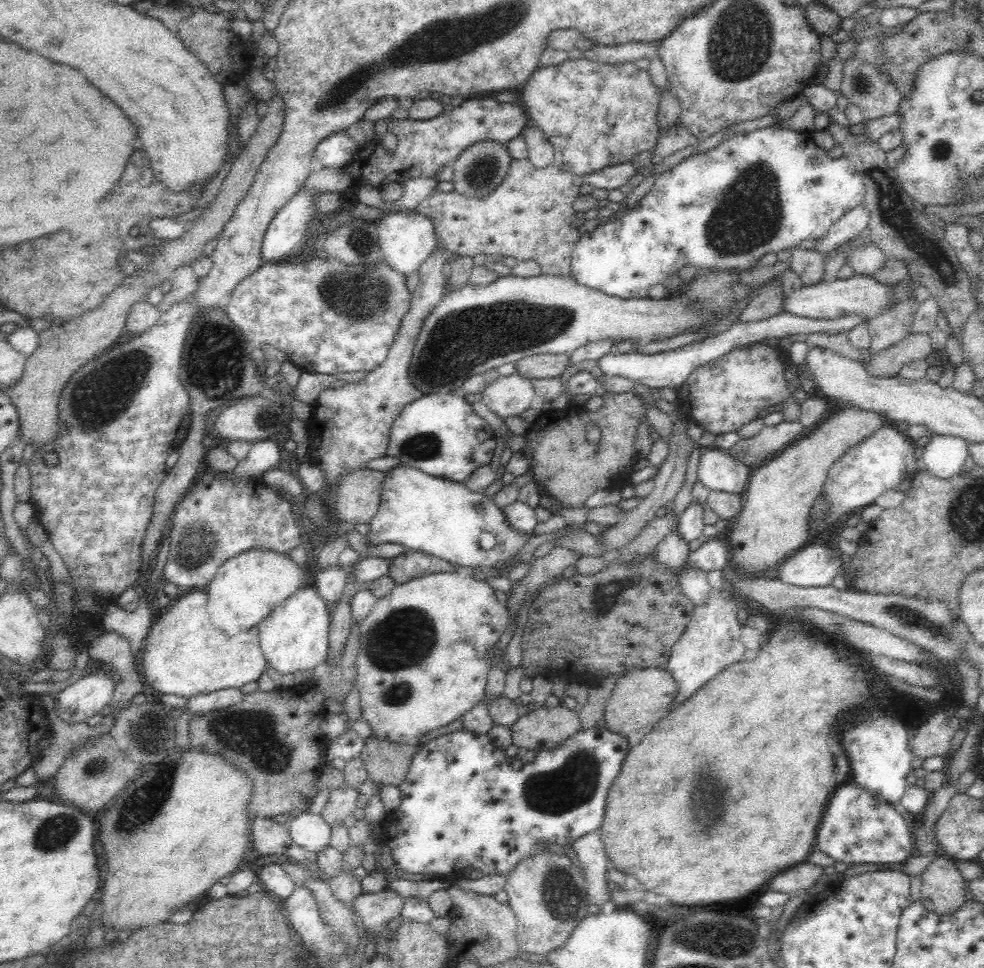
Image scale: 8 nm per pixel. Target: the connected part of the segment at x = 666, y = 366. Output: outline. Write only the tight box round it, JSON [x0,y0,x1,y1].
[597,311,865,391]

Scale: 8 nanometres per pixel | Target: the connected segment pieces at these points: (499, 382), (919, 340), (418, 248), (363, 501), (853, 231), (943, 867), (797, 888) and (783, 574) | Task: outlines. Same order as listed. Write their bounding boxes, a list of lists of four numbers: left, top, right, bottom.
[[482,372,535,420],[864,332,934,377],[376,211,436,277],[335,469,387,524],[815,205,870,254],[921,855,967,915],[770,860,824,894],[776,544,844,588]]

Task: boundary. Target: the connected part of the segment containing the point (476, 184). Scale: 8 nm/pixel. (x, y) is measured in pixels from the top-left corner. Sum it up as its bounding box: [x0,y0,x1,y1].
[453,141,512,198]

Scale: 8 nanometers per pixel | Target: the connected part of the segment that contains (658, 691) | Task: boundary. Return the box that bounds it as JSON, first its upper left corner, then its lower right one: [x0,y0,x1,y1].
[603,668,676,738]

